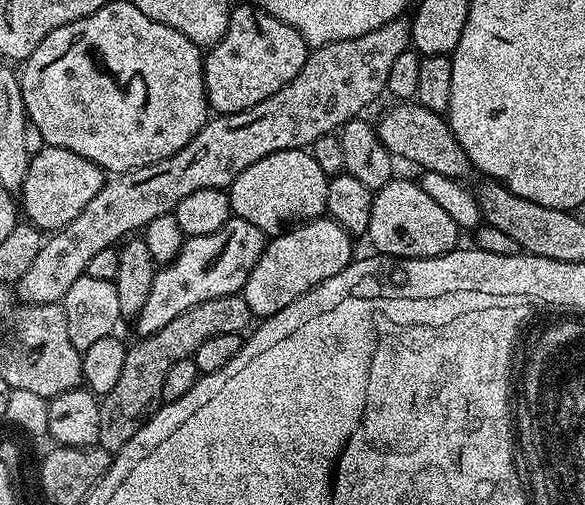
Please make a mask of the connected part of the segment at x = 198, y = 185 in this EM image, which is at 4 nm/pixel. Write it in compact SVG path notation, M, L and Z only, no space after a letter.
M400 18L393 22L387 22L385 26L381 26L377 30L369 30L369 34L361 34L357 38L345 38L338 40L332 44L322 44L321 47L314 49L308 55L305 66L301 66L301 74L297 74L297 78L293 78L293 82L289 82L289 86L281 86L281 90L277 90L277 94L273 94L273 98L265 98L265 102L257 102L257 106L249 106L249 110L244 112L228 112L226 114L215 114L208 119L197 135L185 146L181 146L181 150L177 150L177 154L169 154L169 158L161 158L161 162L153 162L149 166L141 166L134 168L128 172L116 172L110 178L104 179L101 190L97 190L97 195L89 201L89 206L85 206L85 210L81 210L81 214L77 214L77 218L73 218L73 222L69 222L63 228L58 229L54 234L48 235L42 241L40 250L37 252L37 258L29 265L24 276L18 280L17 295L24 304L57 304L63 301L65 294L69 294L69 286L73 286L73 282L77 282L77 278L81 278L87 271L89 261L96 256L101 250L118 245L124 238L130 237L134 228L143 230L153 219L159 218L161 215L169 215L174 213L177 202L181 202L181 198L186 198L189 194L193 194L196 190L209 190L210 188L230 189L231 184L237 178L237 174L241 174L241 170L245 170L248 166L253 166L253 162L261 162L261 158L265 158L269 154L273 154L277 150L289 150L290 148L310 149L311 143L322 136L329 136L338 133L343 125L349 123L350 120L363 114L367 107L378 98L384 95L387 79L389 78L389 70L393 66L393 61L400 56L401 53L411 48L411 21L407 18Z

